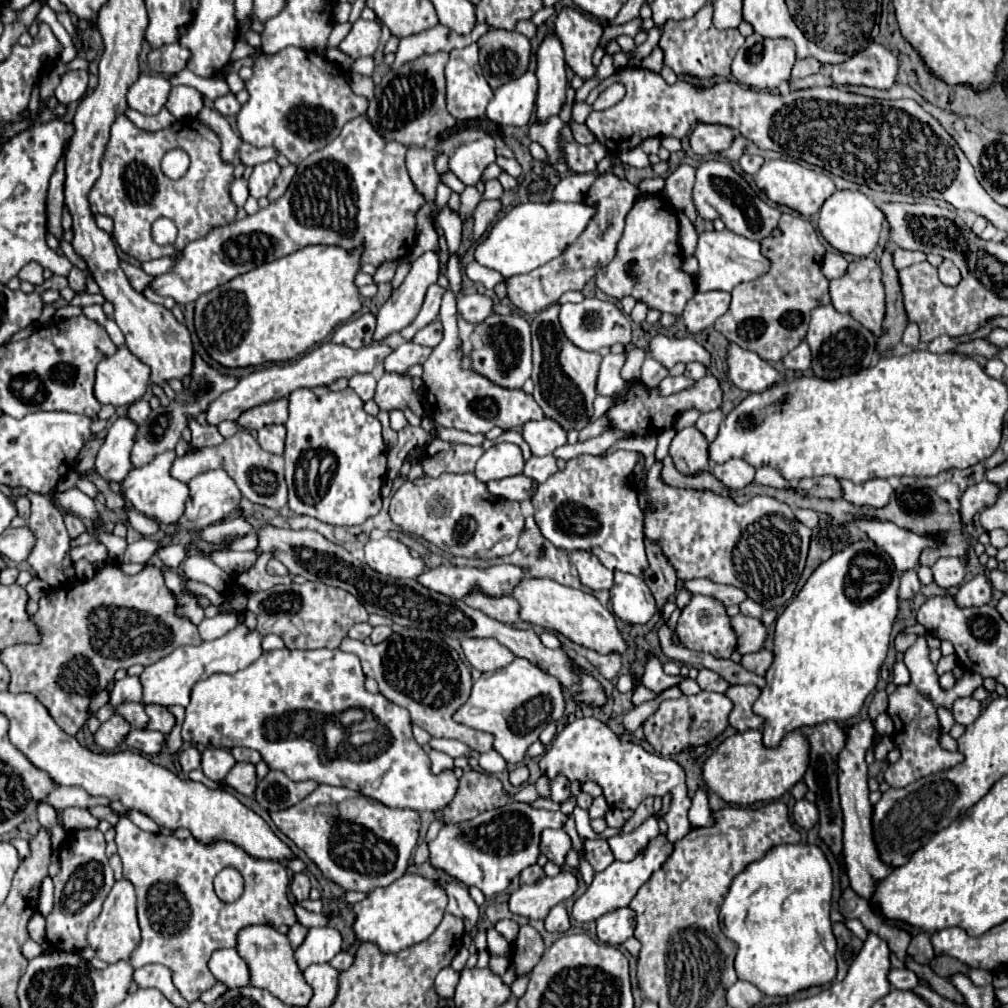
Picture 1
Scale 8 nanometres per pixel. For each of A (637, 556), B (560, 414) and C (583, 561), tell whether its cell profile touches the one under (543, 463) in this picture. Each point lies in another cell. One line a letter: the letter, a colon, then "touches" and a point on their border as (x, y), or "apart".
A: touches (548, 477)
B: apart
C: apart

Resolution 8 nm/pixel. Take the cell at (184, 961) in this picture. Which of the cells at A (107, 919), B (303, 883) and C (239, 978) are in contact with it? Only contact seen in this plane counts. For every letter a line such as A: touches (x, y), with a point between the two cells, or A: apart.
A: touches (136, 915)
B: touches (288, 890)
C: touches (209, 958)

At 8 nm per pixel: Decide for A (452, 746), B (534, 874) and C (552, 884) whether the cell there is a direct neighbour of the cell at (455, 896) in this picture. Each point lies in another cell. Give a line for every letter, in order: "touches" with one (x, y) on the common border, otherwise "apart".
A: apart
B: apart
C: apart

